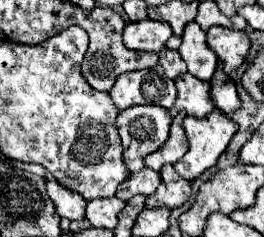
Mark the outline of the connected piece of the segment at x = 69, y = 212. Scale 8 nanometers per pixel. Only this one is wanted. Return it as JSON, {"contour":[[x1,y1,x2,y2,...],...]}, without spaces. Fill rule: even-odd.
{"contour":[[51,174,47,176,47,194,55,202,57,214,69,220,83,220,85,218,85,200,71,192,69,188,63,188]]}

